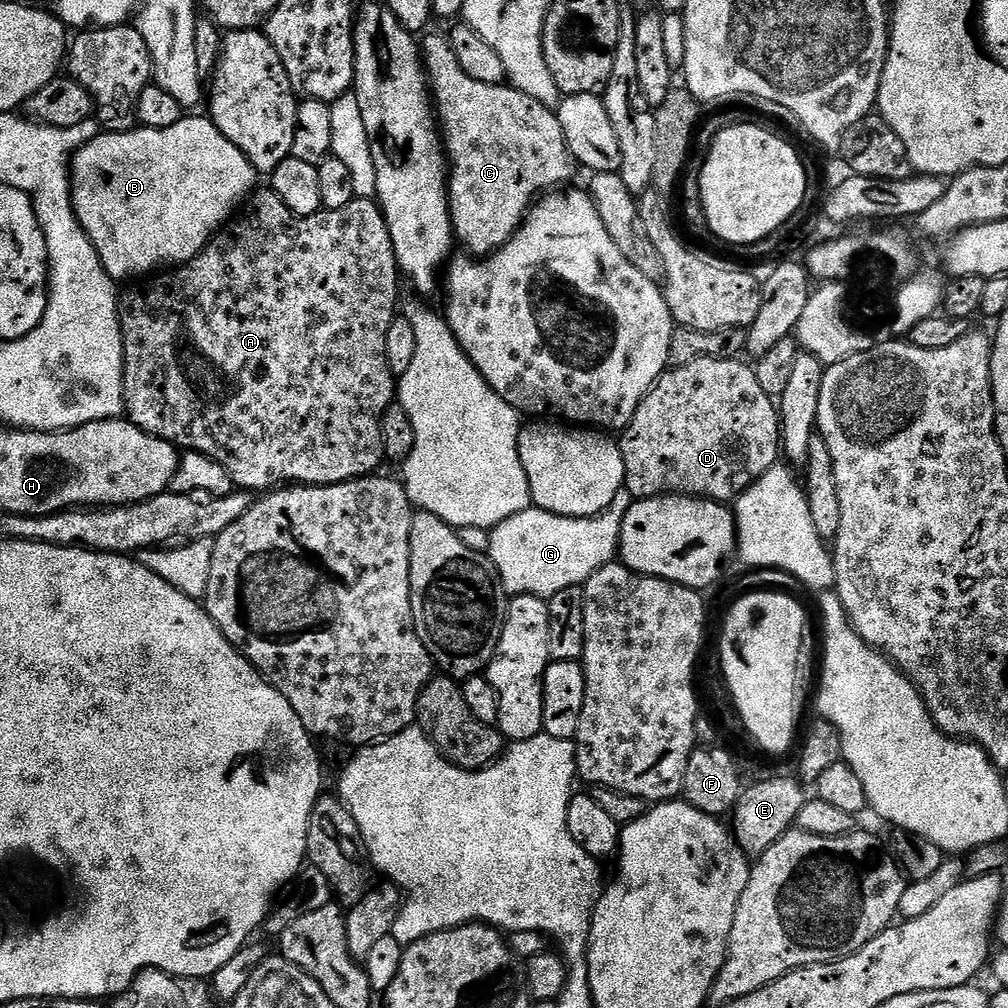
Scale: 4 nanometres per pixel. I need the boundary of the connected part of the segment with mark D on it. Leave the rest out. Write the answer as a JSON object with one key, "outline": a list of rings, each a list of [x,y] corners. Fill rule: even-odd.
{"outline":[[[698,358],[681,368],[669,367],[664,375],[656,381],[656,385],[651,388],[644,401],[638,406],[638,410],[632,415],[632,421],[627,428],[623,429],[618,443],[622,462],[624,463],[624,488],[633,498],[637,500],[649,500],[651,496],[699,496],[706,500],[717,502],[732,502],[736,497],[743,494],[755,484],[757,478],[766,474],[771,468],[777,467],[778,461],[782,456],[782,445],[780,442],[780,414],[778,404],[773,397],[762,390],[761,384],[756,377],[756,369],[751,363],[743,364],[743,359],[723,360],[722,358]]]}

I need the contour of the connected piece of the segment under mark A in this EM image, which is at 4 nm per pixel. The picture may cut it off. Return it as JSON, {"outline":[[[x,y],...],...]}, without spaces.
{"outline":[[[253,191],[235,219],[217,232],[189,264],[179,265],[171,274],[157,275],[147,281],[149,284],[144,289],[132,288],[125,296],[123,293],[119,297],[127,419],[144,432],[170,441],[177,449],[201,452],[210,457],[230,473],[237,489],[253,494],[275,489],[285,482],[292,486],[319,486],[344,484],[348,480],[371,476],[385,463],[380,420],[398,396],[397,377],[390,370],[390,362],[386,362],[386,333],[398,316],[396,299],[400,296],[402,277],[384,211],[375,199],[357,198],[350,202],[350,206],[342,206],[342,210],[321,210],[313,216],[295,216],[276,192],[260,191]]]}

